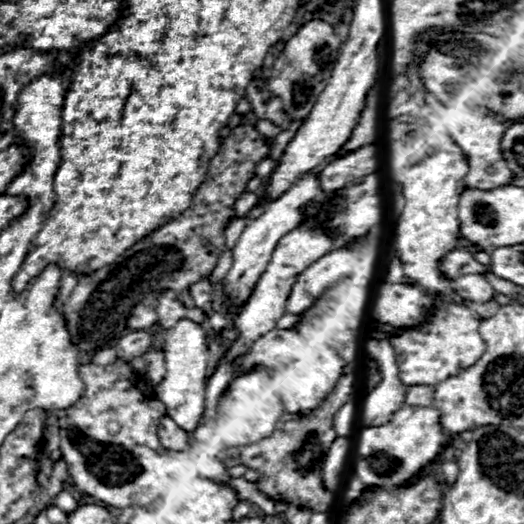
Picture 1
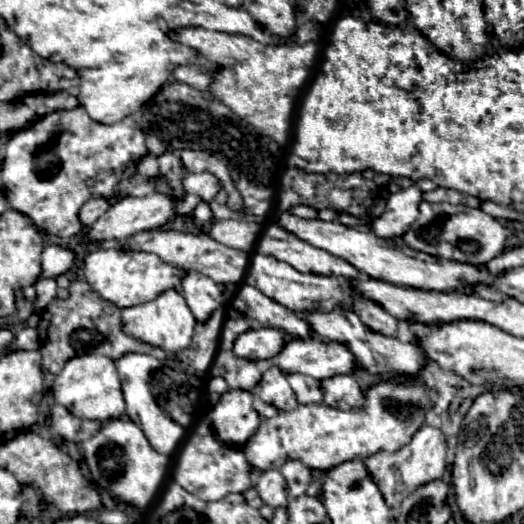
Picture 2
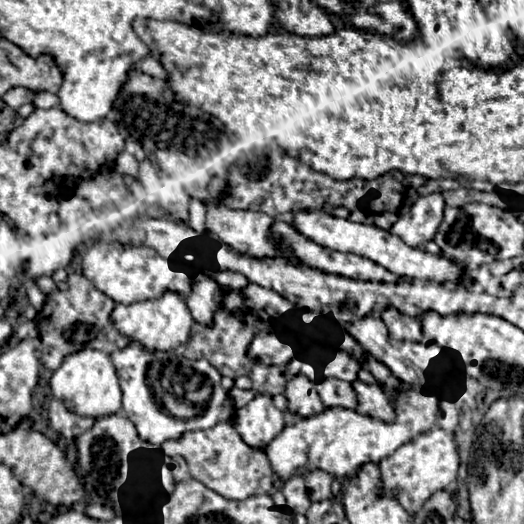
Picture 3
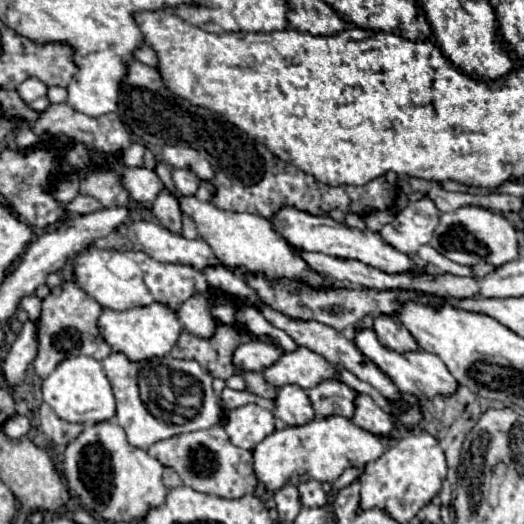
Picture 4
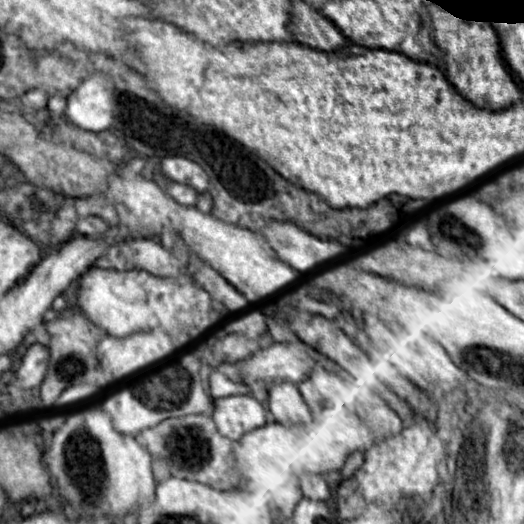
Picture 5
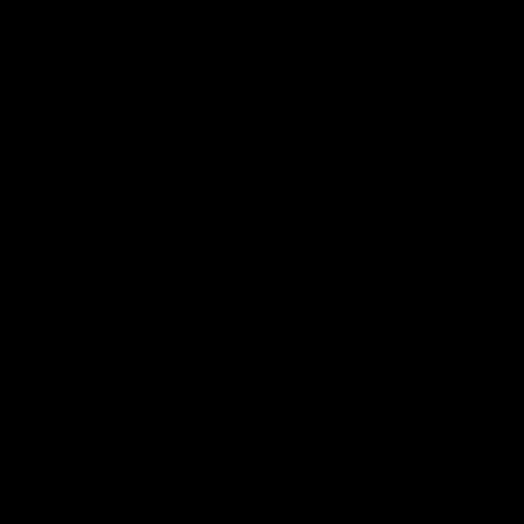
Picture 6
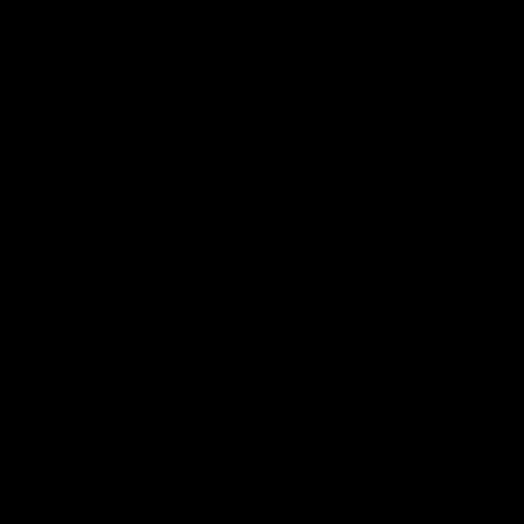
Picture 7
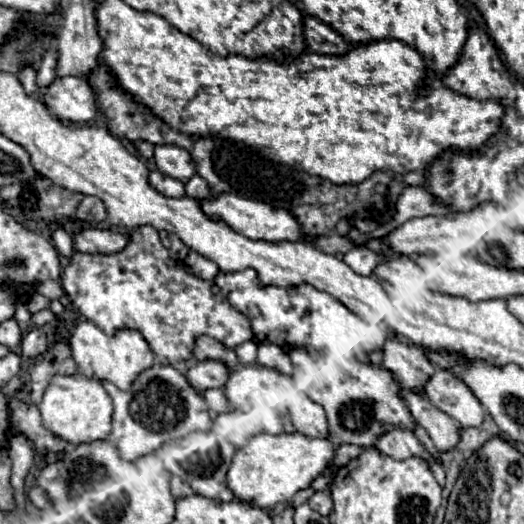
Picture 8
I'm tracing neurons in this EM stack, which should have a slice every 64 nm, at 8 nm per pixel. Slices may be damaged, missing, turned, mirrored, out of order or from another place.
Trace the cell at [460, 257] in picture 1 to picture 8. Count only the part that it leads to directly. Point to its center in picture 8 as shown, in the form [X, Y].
[321, 502]

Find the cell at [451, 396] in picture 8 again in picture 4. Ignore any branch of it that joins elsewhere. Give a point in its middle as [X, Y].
[419, 373]

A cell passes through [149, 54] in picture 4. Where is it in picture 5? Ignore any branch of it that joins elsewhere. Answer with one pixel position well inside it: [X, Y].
[132, 57]

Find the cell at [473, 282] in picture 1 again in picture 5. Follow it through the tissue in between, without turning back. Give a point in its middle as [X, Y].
[287, 490]

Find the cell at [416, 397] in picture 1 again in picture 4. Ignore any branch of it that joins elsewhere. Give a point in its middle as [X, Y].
[172, 479]

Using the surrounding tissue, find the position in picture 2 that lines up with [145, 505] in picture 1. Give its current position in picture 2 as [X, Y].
[14, 203]

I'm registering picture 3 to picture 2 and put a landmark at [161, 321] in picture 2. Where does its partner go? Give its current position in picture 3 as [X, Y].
[161, 314]

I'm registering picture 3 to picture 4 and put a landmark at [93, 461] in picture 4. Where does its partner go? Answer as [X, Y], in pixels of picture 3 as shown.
[102, 457]

